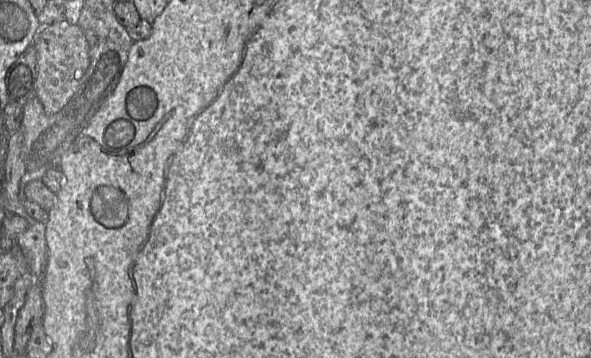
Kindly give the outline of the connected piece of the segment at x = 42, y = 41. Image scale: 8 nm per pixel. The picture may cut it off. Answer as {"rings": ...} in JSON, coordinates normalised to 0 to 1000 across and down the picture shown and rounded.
{"rings":[[[105,47],[81,73],[71,73],[59,101],[56,128],[63,156],[59,268],[80,318],[95,318],[129,260],[152,182],[149,117],[132,67],[122,67]]]}

